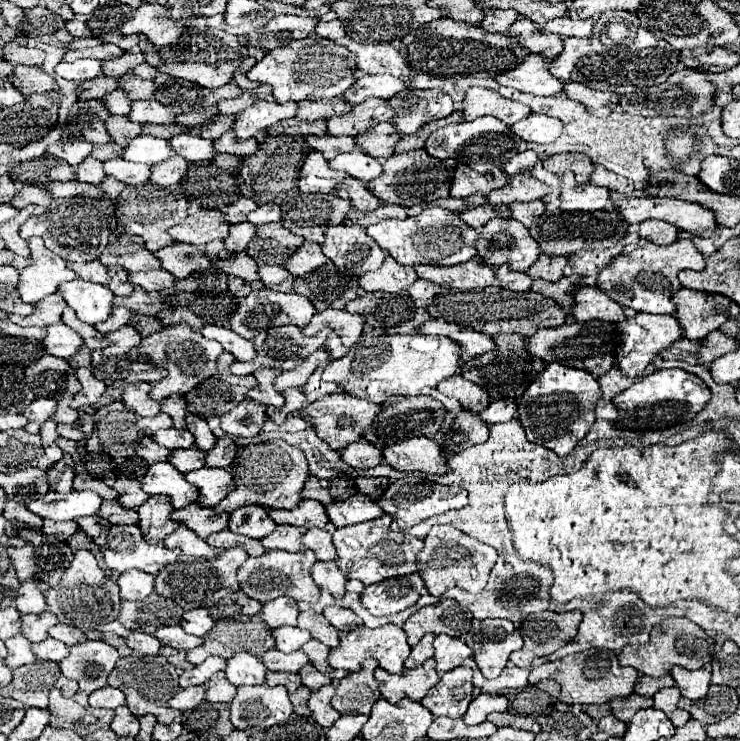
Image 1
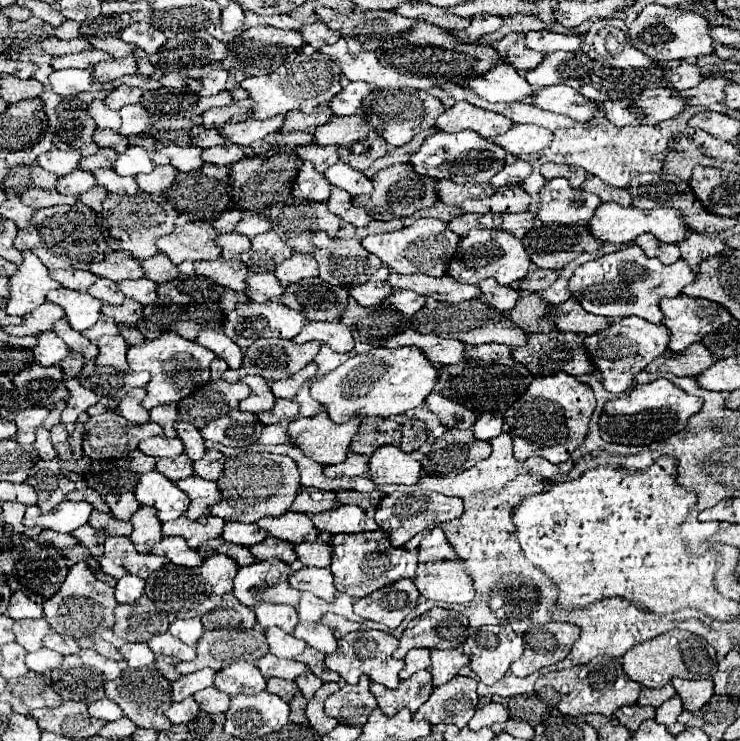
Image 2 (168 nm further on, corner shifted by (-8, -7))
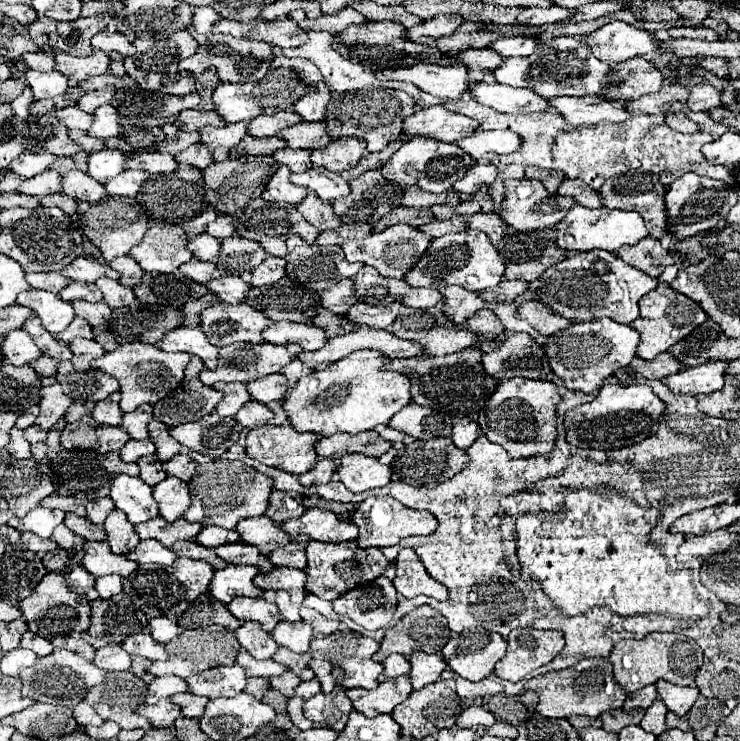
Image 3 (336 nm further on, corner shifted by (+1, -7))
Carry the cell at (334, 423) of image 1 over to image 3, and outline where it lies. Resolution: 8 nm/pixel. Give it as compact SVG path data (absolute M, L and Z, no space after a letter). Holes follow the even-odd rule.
M259 426L251 428L245 440L245 452L249 458L259 460L261 464L281 468L283 472L289 474L303 474L311 470L311 464L315 464L317 454L315 454L315 442L319 436L311 436L311 432L295 432L289 426Z

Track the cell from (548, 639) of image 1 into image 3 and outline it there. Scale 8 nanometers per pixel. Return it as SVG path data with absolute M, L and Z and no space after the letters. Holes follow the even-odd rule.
M515 628L507 636L507 654L495 664L495 674L509 682L523 680L535 668L551 662L565 646L559 630Z

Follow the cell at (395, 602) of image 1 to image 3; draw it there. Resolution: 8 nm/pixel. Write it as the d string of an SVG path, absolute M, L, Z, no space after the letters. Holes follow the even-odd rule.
M379 576L333 600L337 616L347 616L365 630L379 630L389 624L397 606L397 592L389 578Z

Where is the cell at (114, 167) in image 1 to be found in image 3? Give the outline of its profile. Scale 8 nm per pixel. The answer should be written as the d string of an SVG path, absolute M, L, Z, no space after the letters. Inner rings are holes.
M71 170L67 174L63 174L61 178L61 194L75 198L75 200L85 200L85 202L97 202L101 198L105 198L105 186L91 180L91 176L87 176L81 170Z

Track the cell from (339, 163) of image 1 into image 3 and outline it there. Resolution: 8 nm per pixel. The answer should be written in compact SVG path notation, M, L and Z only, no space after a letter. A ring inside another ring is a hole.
M309 168L301 174L291 174L289 180L291 180L291 184L303 186L303 188L315 192L325 202L331 202L335 198L343 198L351 192L349 184L343 176L333 174L325 168Z

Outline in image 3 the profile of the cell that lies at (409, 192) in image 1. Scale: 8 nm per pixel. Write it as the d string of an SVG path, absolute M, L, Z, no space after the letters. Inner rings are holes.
M369 170L357 178L351 178L349 186L351 194L333 202L333 212L343 224L373 224L397 208L399 196L403 196L403 188L399 184L387 184L381 170Z

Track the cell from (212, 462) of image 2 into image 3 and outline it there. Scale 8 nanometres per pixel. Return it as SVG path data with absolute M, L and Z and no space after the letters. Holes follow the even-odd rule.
M183 452L183 454L177 454L175 458L163 462L163 470L171 476L177 476L183 482L189 482L195 472L195 462Z

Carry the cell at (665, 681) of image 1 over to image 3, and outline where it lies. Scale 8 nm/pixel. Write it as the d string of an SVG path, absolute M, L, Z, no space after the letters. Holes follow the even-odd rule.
M645 686L645 688L641 688L641 690L633 692L633 694L629 694L627 700L625 700L625 704L623 704L623 708L625 708L625 710L647 708L647 706L653 704L655 698L657 698L657 696L655 696L655 686Z

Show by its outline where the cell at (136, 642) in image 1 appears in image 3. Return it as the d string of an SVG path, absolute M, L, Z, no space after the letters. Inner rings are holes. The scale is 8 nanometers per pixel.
M113 644L113 646L105 646L105 648L97 650L93 662L95 662L97 668L103 668L107 672L111 672L111 670L129 670L131 656L127 652L123 652L123 648L119 644Z

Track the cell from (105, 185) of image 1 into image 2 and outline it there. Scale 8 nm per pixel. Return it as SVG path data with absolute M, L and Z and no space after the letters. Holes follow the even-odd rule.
M96 186L96 188L92 188L90 192L82 194L82 196L80 196L80 202L84 202L86 206L90 206L92 210L100 212L100 210L102 210L102 202L104 202L106 198L108 198L108 192L106 192L106 188L102 188L102 186Z

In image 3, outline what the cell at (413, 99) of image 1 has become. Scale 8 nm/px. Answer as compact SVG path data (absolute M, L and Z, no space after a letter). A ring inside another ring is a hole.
M369 88L369 90L357 90L357 92L333 92L329 98L329 104L325 108L325 124L329 138L347 138L355 136L367 142L369 152L383 150L389 142L397 140L401 134L401 120L411 116L415 102L401 90L391 88Z

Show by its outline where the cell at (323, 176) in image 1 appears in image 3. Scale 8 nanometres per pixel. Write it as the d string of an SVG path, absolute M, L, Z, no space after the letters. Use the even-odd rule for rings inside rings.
M279 166L277 172L271 176L263 190L263 200L267 202L283 202L283 204L297 204L307 196L305 188L295 188L295 184L289 182L289 168Z

